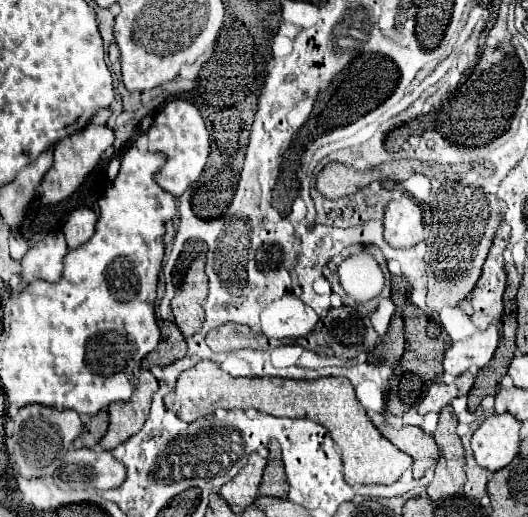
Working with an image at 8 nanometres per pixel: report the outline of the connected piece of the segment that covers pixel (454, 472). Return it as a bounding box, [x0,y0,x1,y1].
[428,406,466,500]

